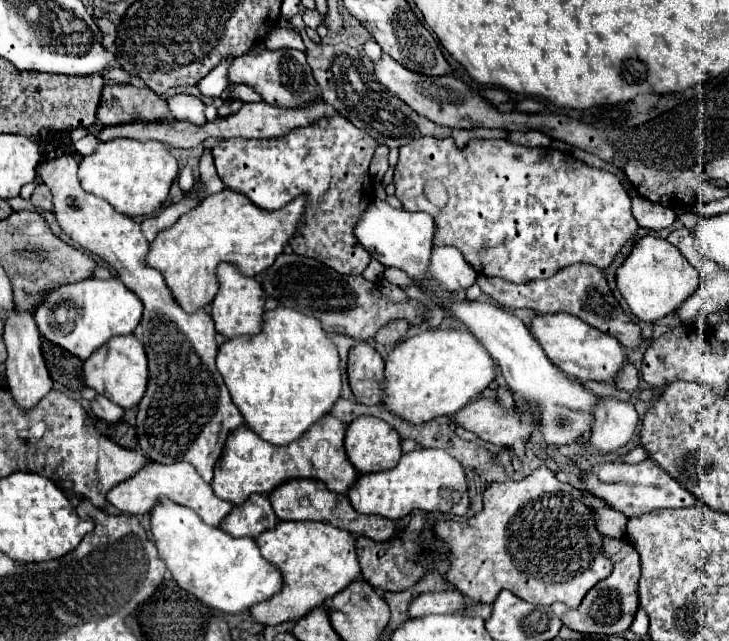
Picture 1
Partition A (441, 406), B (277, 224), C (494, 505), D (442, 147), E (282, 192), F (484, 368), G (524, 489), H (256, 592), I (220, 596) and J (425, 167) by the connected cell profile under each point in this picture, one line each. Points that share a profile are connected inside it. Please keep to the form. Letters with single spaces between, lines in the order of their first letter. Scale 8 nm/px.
A F
B
C G
D J
E
H I

